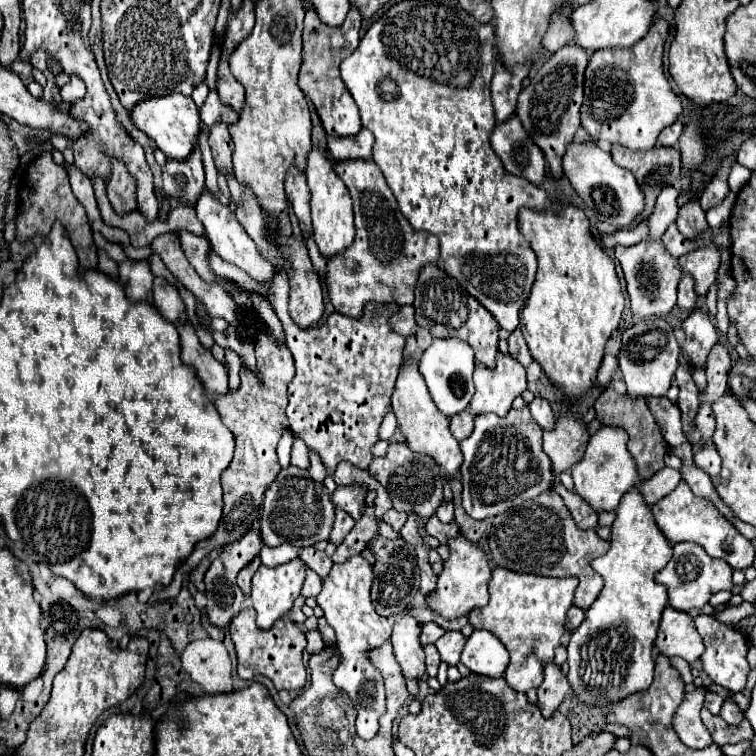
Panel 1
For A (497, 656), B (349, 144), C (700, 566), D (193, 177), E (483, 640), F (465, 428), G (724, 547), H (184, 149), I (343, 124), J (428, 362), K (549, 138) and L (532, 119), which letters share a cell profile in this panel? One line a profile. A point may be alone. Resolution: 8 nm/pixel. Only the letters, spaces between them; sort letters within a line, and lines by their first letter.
A E
B
C
D
F
G
H
I
J
K L

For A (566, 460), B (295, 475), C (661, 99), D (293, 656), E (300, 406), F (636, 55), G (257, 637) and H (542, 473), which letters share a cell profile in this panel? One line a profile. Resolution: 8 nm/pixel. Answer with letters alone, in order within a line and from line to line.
A
B
C F
D G
E
H

